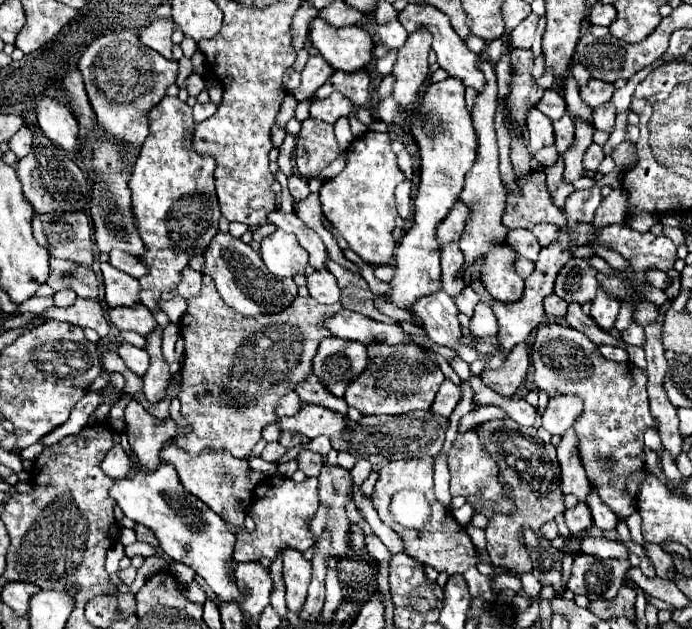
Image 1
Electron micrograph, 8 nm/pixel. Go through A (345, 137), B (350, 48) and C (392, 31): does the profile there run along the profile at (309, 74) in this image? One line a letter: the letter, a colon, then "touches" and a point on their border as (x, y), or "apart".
A: apart
B: touches (326, 61)
C: apart

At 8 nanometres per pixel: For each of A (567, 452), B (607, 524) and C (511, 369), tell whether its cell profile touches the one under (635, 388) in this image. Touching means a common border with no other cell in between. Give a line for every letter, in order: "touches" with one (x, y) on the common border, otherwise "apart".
A: touches (580, 459)
B: touches (606, 504)
C: touches (530, 357)

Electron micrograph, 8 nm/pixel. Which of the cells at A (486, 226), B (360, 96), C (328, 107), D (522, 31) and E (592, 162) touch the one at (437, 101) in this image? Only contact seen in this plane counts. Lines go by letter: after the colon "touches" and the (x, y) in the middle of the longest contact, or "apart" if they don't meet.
A: touches (475, 154)
B: apart
C: apart
D: apart
E: apart

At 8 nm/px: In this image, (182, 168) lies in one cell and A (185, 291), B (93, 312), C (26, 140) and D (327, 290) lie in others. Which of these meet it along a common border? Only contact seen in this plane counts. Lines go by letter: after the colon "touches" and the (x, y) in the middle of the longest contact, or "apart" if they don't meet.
A: touches (181, 280)
B: apart
C: apart
D: apart

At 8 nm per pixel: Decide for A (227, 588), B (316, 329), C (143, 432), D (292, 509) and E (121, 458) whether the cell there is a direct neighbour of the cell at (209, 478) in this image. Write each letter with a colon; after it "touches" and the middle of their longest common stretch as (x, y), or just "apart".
A: touches (195, 496)
B: touches (206, 451)
C: touches (162, 448)
D: touches (252, 496)
E: apart

